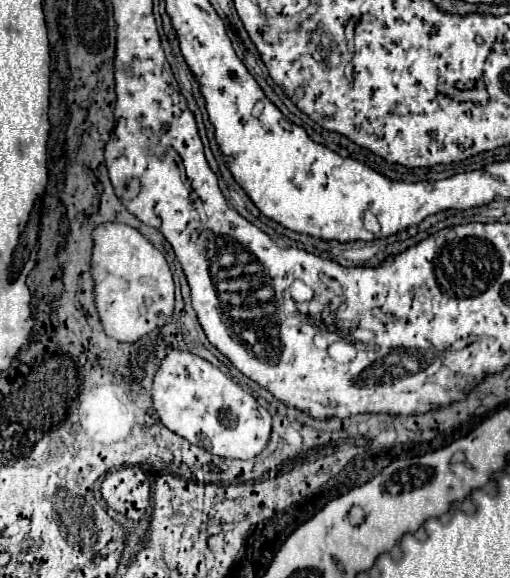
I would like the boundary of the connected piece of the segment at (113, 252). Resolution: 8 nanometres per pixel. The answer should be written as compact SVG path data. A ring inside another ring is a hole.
M102 223L92 231L92 279L94 279L94 299L104 333L120 343L136 343L146 337L146 333L160 329L172 319L174 313L174 281L164 255L136 229L124 223Z

